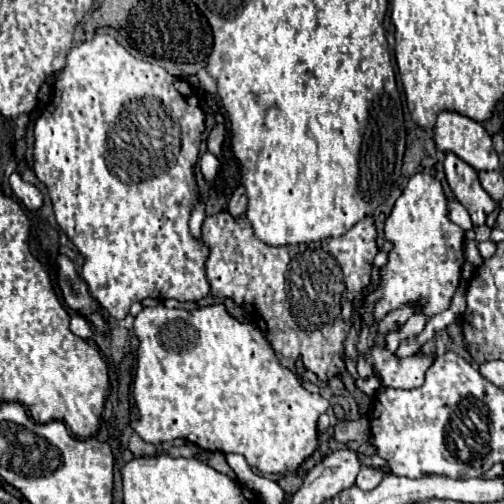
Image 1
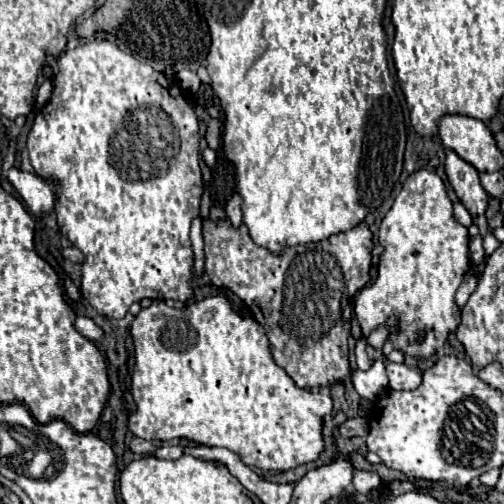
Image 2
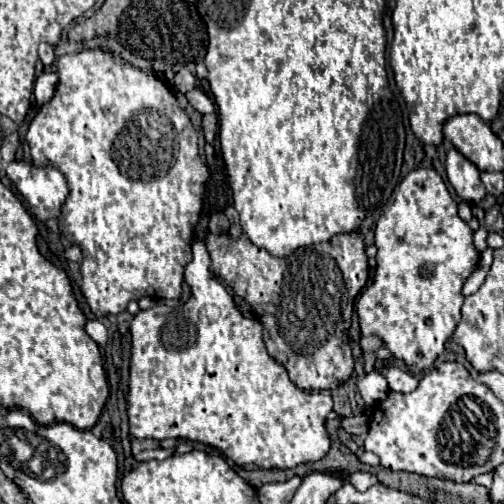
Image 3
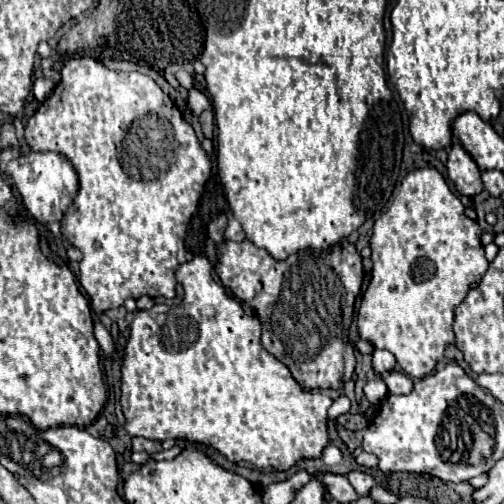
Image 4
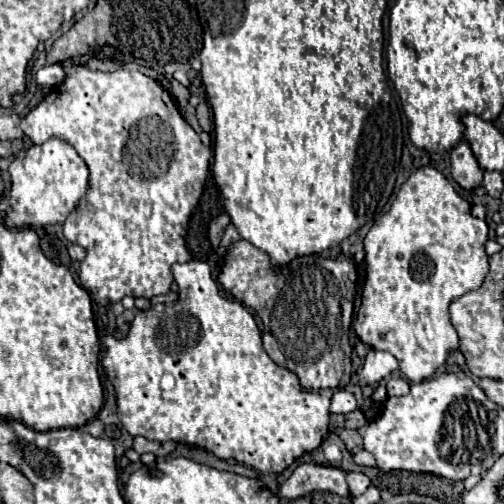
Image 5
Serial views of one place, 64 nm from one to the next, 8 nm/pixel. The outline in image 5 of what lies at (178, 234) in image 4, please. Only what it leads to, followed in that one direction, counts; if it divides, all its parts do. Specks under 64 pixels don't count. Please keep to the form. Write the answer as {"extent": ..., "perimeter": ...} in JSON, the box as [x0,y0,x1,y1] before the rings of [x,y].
{"extent":[20,64,212,306],"perimeter":[[[72,64],[66,68],[64,82],[52,88],[50,94],[46,94],[44,100],[22,118],[20,128],[32,144],[44,144],[44,140],[50,140],[52,136],[72,144],[88,164],[88,192],[66,218],[64,236],[86,250],[78,278],[84,290],[92,294],[94,302],[108,306],[120,302],[124,296],[152,298],[158,294],[170,294],[174,282],[170,270],[172,264],[192,260],[184,236],[190,214],[202,196],[212,158],[212,150],[202,146],[200,136],[180,116],[172,96],[142,72],[100,72],[90,70],[84,64]]]}

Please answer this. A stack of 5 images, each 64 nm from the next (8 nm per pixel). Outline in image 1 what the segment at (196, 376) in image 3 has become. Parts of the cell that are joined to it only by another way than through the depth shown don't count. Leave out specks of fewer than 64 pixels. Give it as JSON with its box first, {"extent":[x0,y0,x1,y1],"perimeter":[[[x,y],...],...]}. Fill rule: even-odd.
{"extent":[132,200,328,476],"perimeter":[[[198,200],[192,208],[192,214],[190,214],[190,232],[194,234],[194,238],[200,238],[200,226],[202,226],[202,220],[204,220],[204,202]],[[158,304],[156,308],[144,308],[136,316],[134,334],[140,340],[140,348],[132,394],[140,420],[132,422],[132,428],[144,442],[158,446],[162,442],[184,438],[208,452],[236,452],[246,458],[248,466],[264,476],[294,472],[316,450],[316,420],[326,412],[328,402],[320,394],[308,392],[298,376],[278,362],[270,342],[254,324],[240,324],[222,304],[192,312],[168,310]],[[218,390],[220,404],[212,400]]]}

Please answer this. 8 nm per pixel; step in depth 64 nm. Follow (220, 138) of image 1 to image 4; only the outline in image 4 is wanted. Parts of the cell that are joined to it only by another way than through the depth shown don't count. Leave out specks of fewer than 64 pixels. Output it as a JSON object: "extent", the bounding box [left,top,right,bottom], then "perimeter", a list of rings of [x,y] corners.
{"extent":[198,110,214,140],"perimeter":[[[204,110],[204,112],[198,116],[198,120],[200,120],[200,124],[202,124],[204,136],[212,140],[212,136],[214,136],[214,112],[212,112],[212,110]]]}

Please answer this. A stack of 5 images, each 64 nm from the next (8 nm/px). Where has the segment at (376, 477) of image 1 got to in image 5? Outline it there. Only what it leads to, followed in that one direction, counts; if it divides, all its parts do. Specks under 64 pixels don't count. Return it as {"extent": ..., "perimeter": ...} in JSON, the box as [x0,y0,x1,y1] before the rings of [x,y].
{"extent":[346,472,372,496],"perimeter":[[[346,472],[346,482],[350,486],[350,494],[352,496],[364,494],[368,490],[368,486],[372,484],[370,478],[366,474],[362,474],[362,472]]]}

